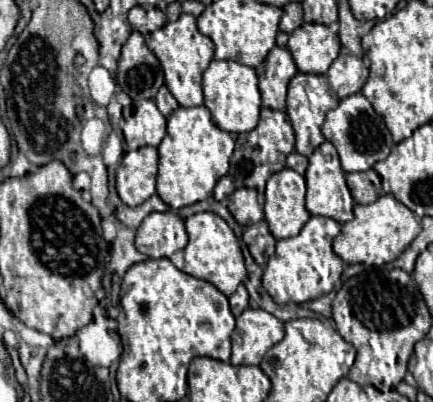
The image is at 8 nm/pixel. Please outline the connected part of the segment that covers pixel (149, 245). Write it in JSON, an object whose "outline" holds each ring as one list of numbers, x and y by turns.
{"outline":[[151,212,137,228,135,246,149,258,171,258,187,246,185,224,175,212]]}

